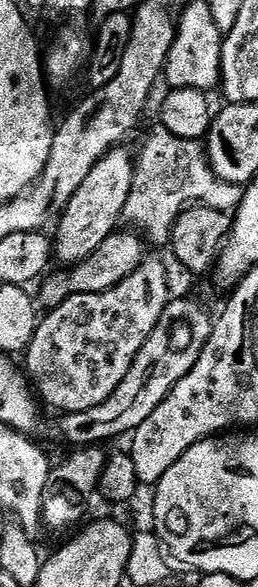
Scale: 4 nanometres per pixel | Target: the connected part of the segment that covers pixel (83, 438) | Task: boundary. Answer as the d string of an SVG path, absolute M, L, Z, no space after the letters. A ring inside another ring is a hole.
M171 298L170 304L160 313L160 321L156 321L156 329L144 341L140 353L132 361L132 369L124 376L124 381L116 385L116 393L108 397L108 401L100 401L92 409L84 409L80 413L66 413L61 416L62 435L75 448L106 445L109 439L118 439L121 435L129 436L172 393L172 389L188 373L192 373L192 365L200 361L200 353L204 345L208 345L208 337L214 328L214 319L194 299Z

